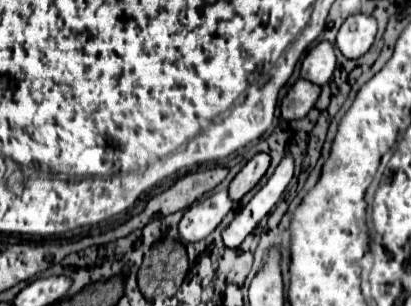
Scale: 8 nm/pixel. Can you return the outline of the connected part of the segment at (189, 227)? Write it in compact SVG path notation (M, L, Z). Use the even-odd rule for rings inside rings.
M227 190L215 192L213 196L195 202L189 210L185 210L179 222L179 238L183 242L199 242L207 238L223 220L223 216L231 210L233 202L229 200Z

